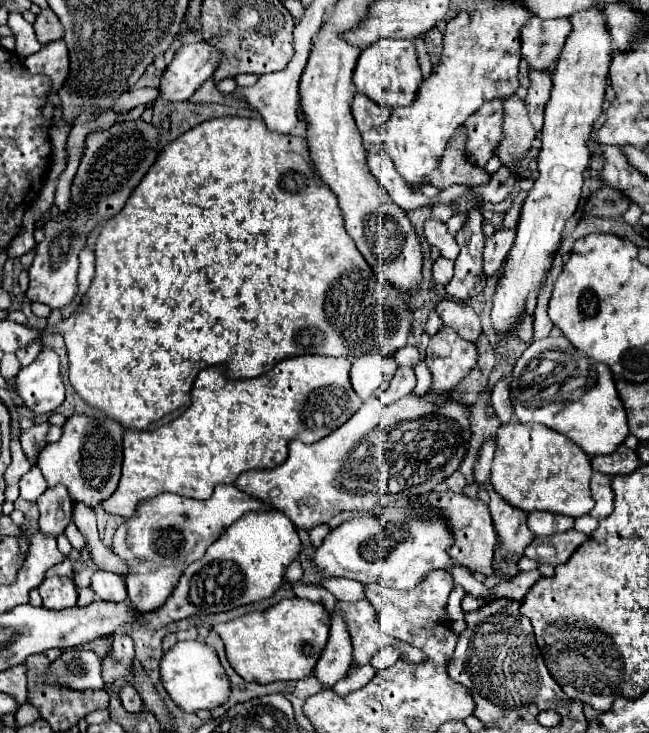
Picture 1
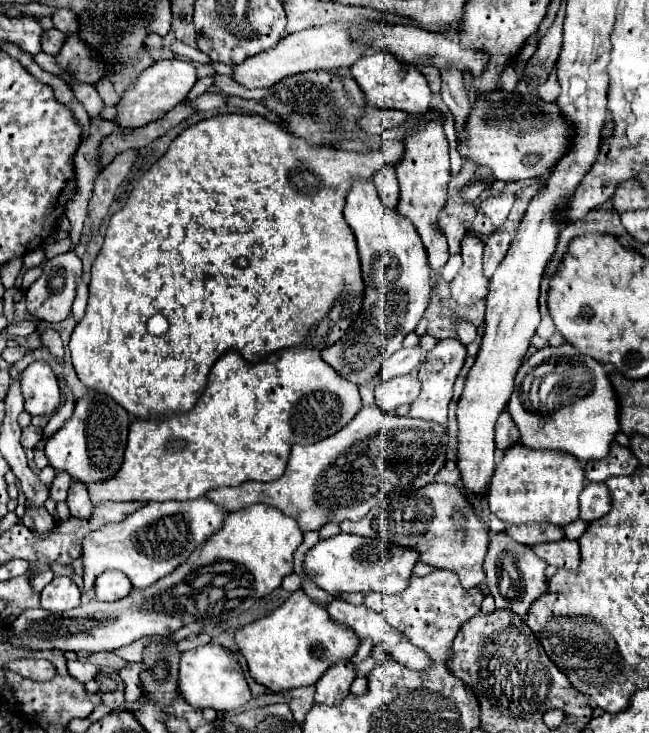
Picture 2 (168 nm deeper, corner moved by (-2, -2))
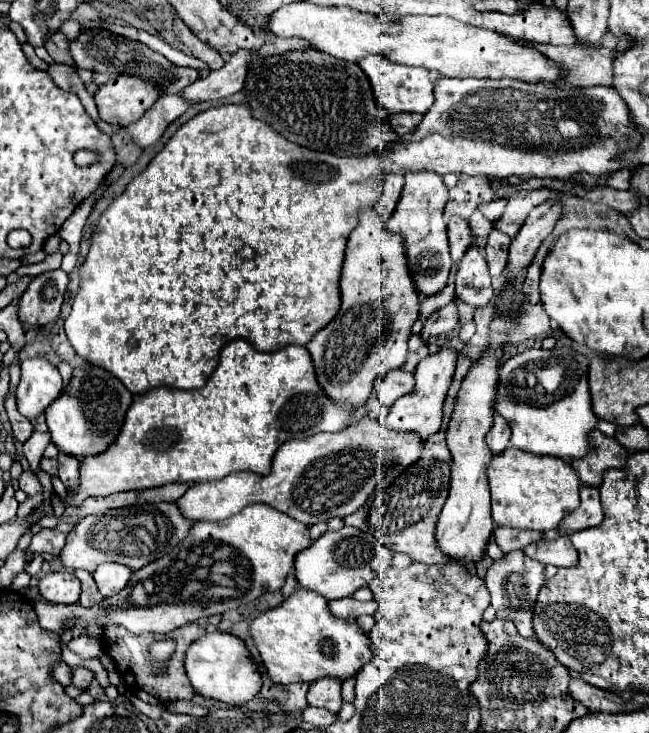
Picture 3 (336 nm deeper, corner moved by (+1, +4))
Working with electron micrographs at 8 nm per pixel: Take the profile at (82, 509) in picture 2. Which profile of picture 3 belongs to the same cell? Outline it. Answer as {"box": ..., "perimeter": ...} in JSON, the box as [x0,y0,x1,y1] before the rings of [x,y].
{"box":[57,452,79,490],"perimeter":[[[59,452],[57,456],[61,468],[59,468],[59,478],[65,484],[67,490],[75,490],[77,482],[79,482],[79,460],[75,456],[65,456],[63,452]]]}

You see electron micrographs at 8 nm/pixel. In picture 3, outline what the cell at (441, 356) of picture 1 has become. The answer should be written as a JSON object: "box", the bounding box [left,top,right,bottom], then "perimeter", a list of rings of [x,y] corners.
{"box":[383,348,457,440],"perimeter":[[[443,348],[435,356],[423,358],[417,364],[417,370],[413,374],[415,376],[415,388],[413,388],[413,392],[409,392],[409,396],[401,396],[401,400],[397,400],[389,408],[389,414],[383,418],[383,424],[389,430],[417,434],[423,440],[427,440],[431,434],[439,432],[441,422],[443,422],[443,402],[445,402],[447,390],[449,390],[449,386],[453,382],[455,360],[457,360],[457,354],[453,350],[449,350],[449,348]]]}

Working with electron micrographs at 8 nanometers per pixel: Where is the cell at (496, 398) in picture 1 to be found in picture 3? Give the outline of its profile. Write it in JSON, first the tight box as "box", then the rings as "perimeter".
{"box":[485,416,511,454],"perimeter":[[[493,416],[495,420],[493,420],[493,426],[491,426],[491,430],[489,430],[489,434],[485,436],[485,442],[489,444],[489,450],[493,452],[493,454],[499,454],[499,452],[503,452],[507,446],[509,446],[509,436],[511,436],[511,432],[509,432],[509,424],[507,424],[507,420],[505,418],[501,418],[501,416]]]}

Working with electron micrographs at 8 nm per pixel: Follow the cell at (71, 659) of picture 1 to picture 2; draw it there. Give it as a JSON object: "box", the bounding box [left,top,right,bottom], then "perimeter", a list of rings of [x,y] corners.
{"box":[68,660,108,682],"perimeter":[[[72,660],[72,662],[68,662],[68,672],[78,680],[78,682],[90,682],[90,680],[94,680],[100,672],[102,674],[108,674],[106,672],[106,668],[98,668],[96,664],[92,664],[92,662],[88,662],[88,660]]]}

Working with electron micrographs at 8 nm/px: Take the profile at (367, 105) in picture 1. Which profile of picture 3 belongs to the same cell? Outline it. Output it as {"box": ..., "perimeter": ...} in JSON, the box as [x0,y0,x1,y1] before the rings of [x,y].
{"box":[389,114,421,134],"perimeter":[[[393,114],[389,122],[397,134],[409,134],[421,122],[421,114]]]}

